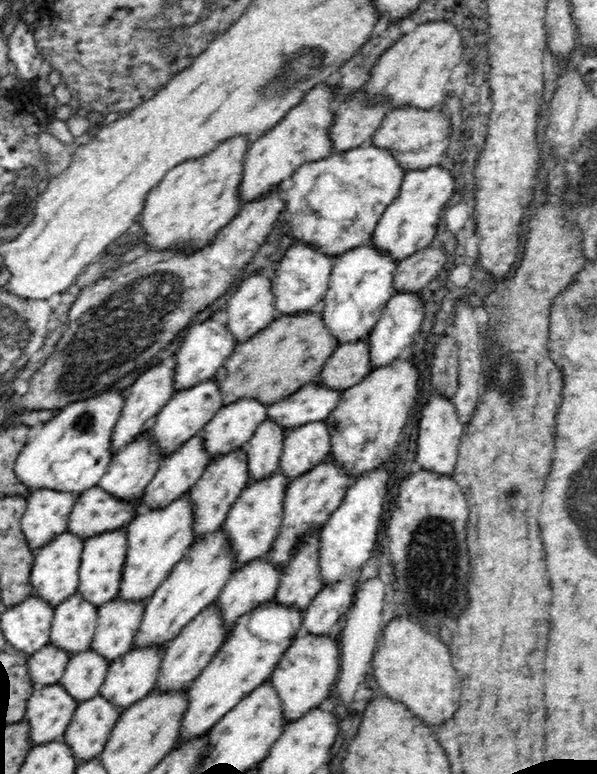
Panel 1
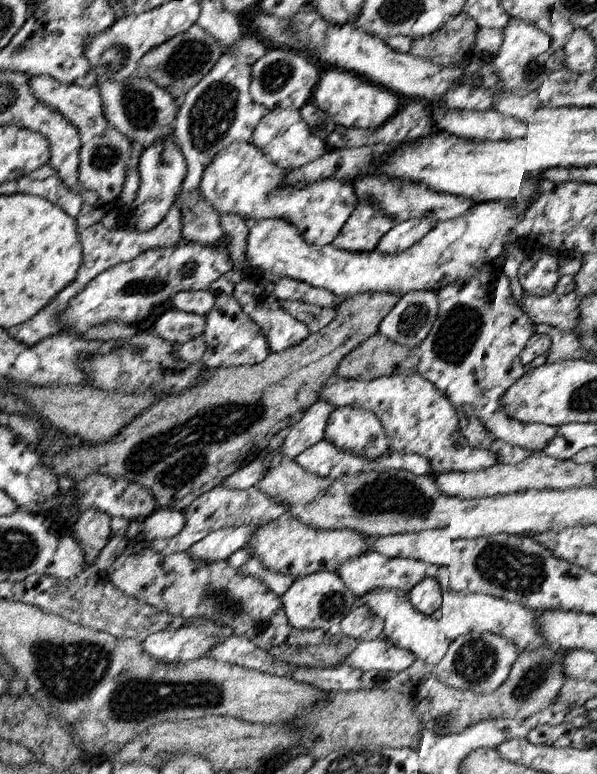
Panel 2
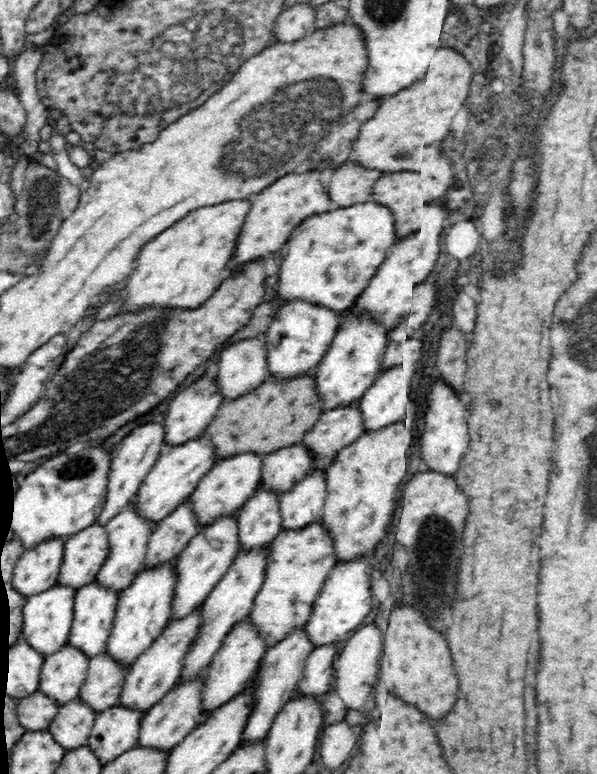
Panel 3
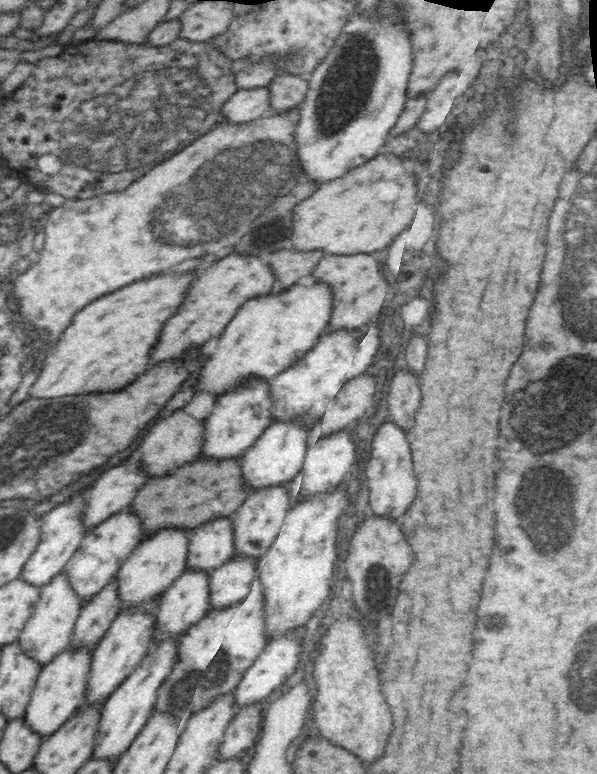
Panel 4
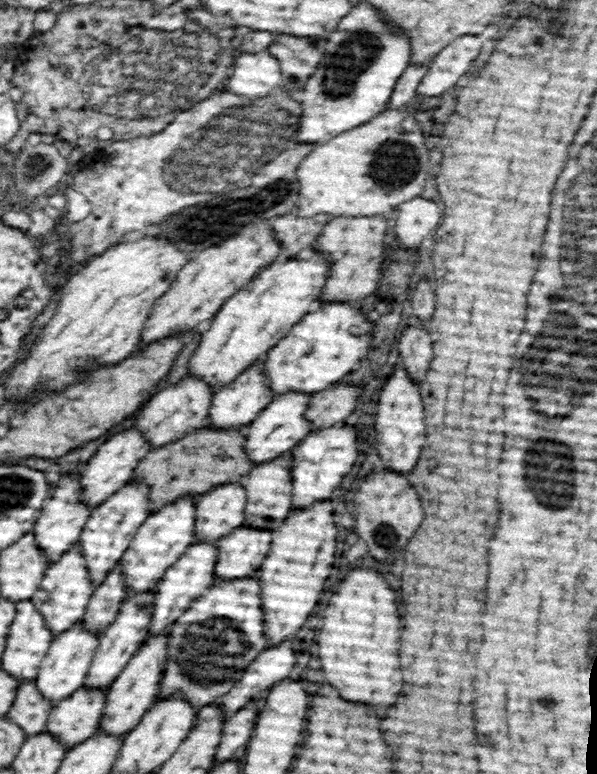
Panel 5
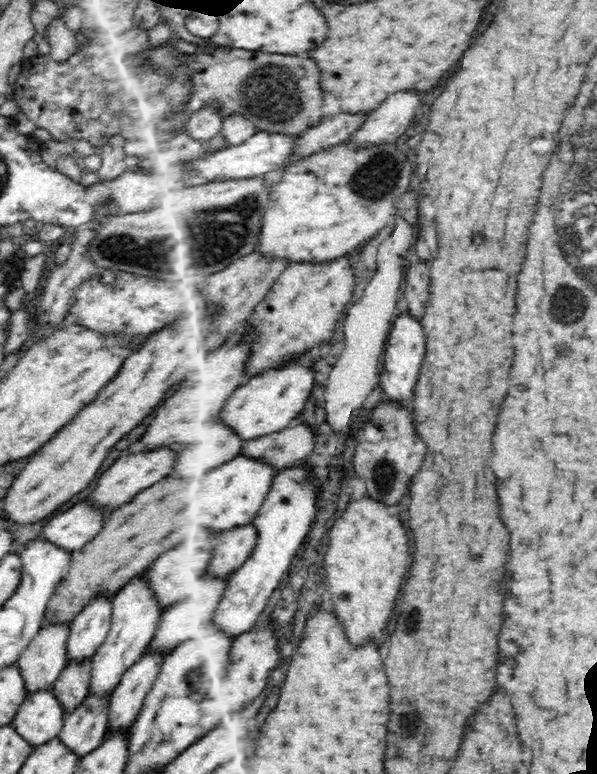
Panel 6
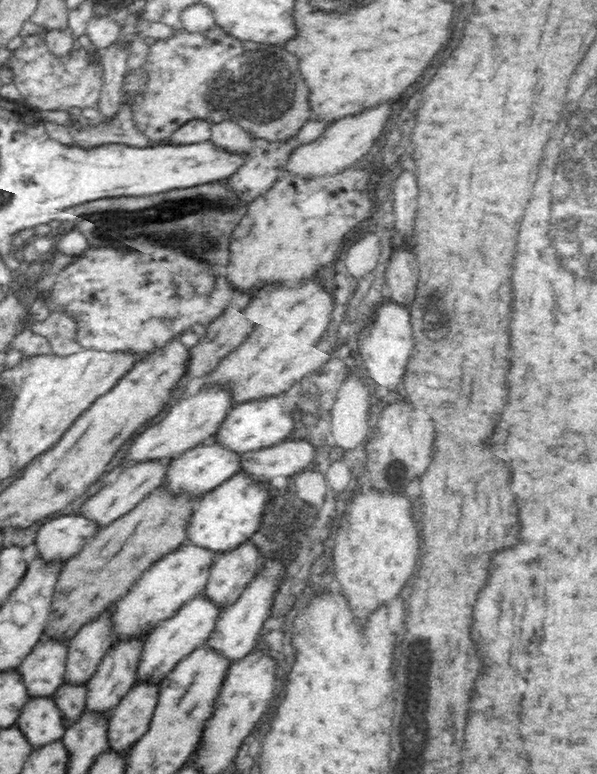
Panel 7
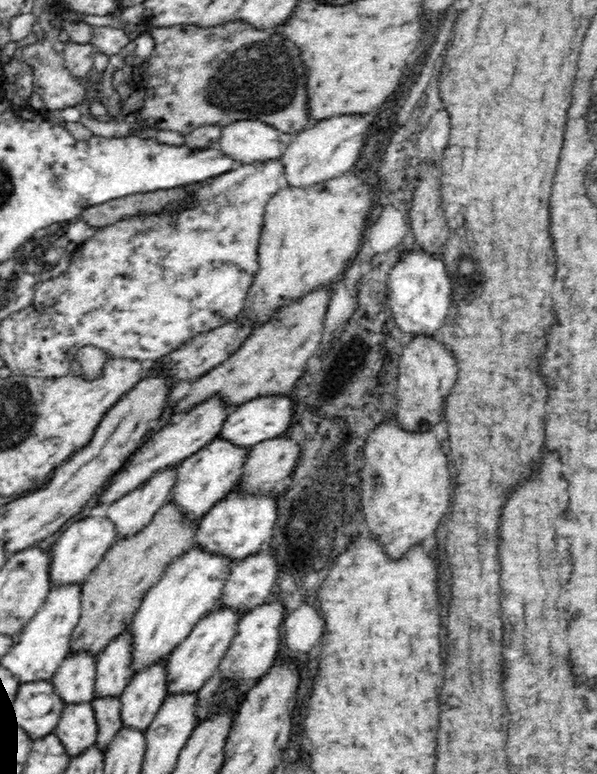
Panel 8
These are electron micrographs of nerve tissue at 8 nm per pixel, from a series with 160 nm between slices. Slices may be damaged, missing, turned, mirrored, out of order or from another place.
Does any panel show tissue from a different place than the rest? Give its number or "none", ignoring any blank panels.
2

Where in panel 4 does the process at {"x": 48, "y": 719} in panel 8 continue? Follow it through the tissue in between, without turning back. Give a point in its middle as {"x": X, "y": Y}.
{"x": 17, "y": 676}

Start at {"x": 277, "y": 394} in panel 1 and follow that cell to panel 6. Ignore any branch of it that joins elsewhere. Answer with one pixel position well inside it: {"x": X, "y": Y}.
{"x": 164, "y": 515}

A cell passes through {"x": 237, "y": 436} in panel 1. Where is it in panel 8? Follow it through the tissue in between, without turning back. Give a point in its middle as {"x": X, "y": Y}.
{"x": 142, "y": 698}

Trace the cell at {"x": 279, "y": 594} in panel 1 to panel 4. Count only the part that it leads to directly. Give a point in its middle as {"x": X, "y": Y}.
{"x": 196, "y": 752}

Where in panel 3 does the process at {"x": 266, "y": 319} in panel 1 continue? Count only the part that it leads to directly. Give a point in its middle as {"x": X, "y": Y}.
{"x": 243, "y": 368}

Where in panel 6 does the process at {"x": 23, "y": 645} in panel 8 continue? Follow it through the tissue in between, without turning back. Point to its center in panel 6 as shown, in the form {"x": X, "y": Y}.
{"x": 6, "y": 633}

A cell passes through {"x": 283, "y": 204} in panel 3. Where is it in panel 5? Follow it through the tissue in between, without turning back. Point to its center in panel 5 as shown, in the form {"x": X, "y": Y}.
{"x": 215, "y": 274}

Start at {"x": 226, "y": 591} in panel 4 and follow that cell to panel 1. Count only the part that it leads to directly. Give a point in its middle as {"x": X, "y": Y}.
{"x": 306, "y": 447}

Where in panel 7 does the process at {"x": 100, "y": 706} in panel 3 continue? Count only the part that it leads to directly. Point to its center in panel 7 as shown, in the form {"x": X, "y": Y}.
{"x": 4, "y": 763}

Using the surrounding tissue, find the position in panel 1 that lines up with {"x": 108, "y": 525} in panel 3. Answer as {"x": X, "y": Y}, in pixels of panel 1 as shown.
{"x": 104, "y": 490}

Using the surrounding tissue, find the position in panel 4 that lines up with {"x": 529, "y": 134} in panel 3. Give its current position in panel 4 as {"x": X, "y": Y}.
{"x": 497, "y": 207}

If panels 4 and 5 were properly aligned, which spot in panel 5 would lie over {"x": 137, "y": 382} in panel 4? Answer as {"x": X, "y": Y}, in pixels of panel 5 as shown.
{"x": 159, "y": 330}

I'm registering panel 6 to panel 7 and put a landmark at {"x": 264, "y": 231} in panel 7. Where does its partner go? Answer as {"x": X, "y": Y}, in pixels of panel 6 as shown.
{"x": 270, "y": 240}

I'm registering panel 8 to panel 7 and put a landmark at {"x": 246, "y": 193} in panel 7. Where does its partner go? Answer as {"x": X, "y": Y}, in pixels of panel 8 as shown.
{"x": 271, "y": 180}

